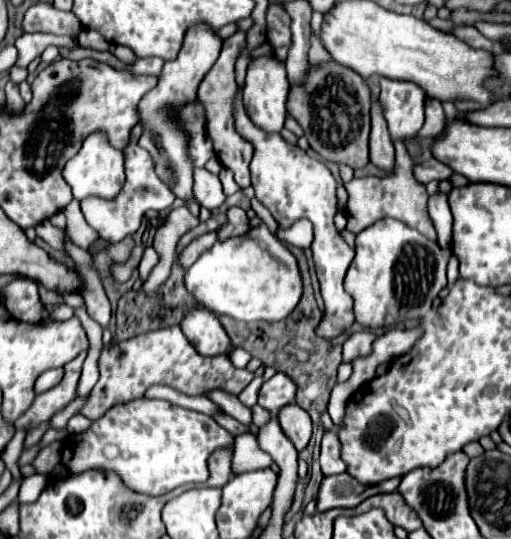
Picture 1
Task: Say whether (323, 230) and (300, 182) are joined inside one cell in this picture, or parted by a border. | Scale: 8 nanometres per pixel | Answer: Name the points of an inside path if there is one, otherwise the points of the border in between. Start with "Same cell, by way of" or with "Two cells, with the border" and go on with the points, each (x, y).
Same cell, by way of (315, 205)

